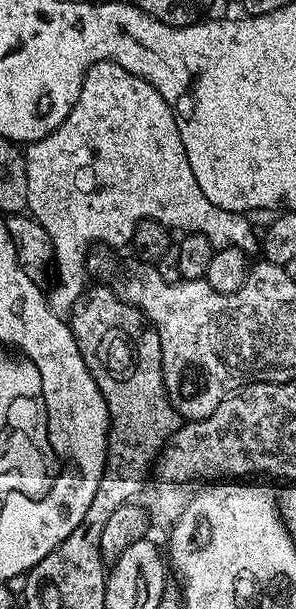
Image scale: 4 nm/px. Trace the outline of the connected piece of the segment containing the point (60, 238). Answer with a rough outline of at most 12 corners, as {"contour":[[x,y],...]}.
{"contour":[[111,61],[25,146],[69,318],[90,245],[136,223],[257,252],[200,191],[174,111]]}

